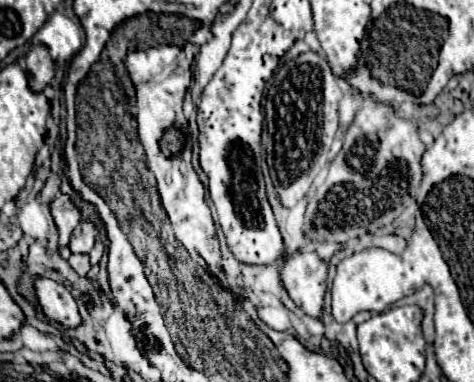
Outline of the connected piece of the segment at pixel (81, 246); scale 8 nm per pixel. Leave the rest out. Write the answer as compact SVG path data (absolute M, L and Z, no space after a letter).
M80 220L78 228L74 230L74 234L70 238L70 250L74 254L78 254L78 252L84 252L84 254L90 252L94 242L96 242L96 236L98 236L96 226L92 222L88 222L88 220Z

